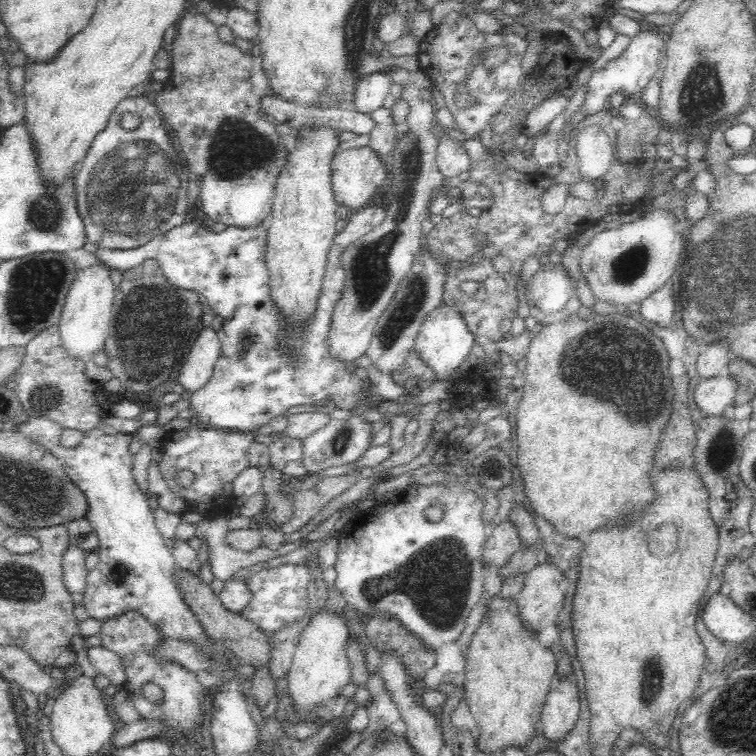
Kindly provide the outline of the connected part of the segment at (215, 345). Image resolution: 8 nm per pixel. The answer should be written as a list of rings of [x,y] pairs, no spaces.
[[[204,327],[198,336],[194,336],[191,348],[178,370],[179,384],[184,387],[186,395],[202,389],[208,383],[220,352],[221,340],[213,328]]]

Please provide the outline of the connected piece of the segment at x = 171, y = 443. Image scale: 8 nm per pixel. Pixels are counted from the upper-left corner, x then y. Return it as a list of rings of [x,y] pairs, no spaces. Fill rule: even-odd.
[[[192,424],[184,430],[170,432],[162,442],[160,451],[162,461],[159,469],[168,489],[179,499],[184,499],[188,503],[204,504],[205,511],[218,506],[216,500],[229,502],[233,507],[233,500],[224,492],[224,484],[233,480],[246,468],[250,467],[247,457],[247,450],[250,443],[254,441],[255,432],[226,431],[213,427],[204,427],[199,424]],[[176,470],[191,470],[195,474],[195,481],[188,490],[178,486],[174,481]]]

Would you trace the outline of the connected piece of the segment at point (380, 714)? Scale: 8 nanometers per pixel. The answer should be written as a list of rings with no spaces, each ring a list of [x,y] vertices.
[[[369,675],[365,685],[370,693],[370,706],[367,708],[368,726],[363,732],[362,741],[368,740],[378,730],[388,729],[399,719],[396,705],[390,700],[381,675]]]

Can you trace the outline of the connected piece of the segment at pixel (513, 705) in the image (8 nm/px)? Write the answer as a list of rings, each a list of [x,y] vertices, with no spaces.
[[[499,594],[490,601],[486,614],[476,626],[468,646],[465,668],[461,673],[463,696],[477,722],[477,745],[483,753],[490,754],[502,750],[506,744],[524,746],[536,732],[544,698],[550,690],[551,682],[556,677],[556,658],[552,649],[542,648],[538,636],[526,626],[519,615],[516,596],[504,598]]]

